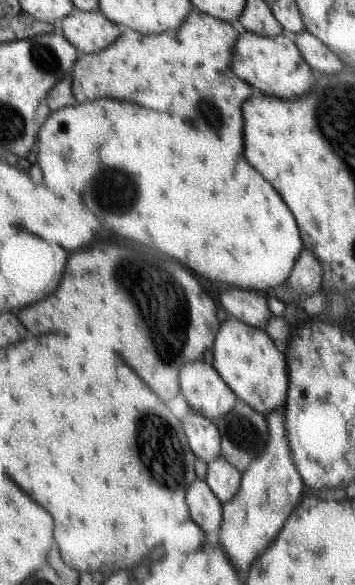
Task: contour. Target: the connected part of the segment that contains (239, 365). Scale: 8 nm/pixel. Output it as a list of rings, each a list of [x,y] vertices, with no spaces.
[[[231,316],[219,325],[212,351],[213,367],[238,399],[243,400],[262,416],[268,416],[283,407],[288,392],[288,366],[282,348],[270,339],[266,330],[244,324]]]

